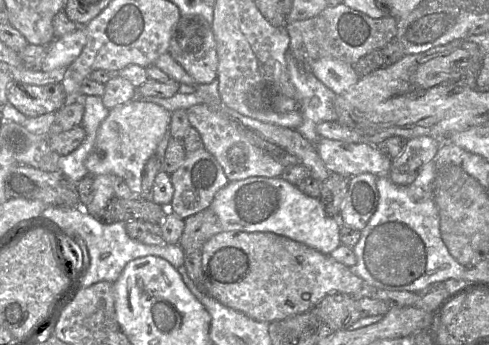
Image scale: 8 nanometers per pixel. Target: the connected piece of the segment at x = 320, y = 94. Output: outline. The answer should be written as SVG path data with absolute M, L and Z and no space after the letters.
M289 49L285 53L285 59L290 81L302 99L302 123L296 130L308 142L316 145L321 138L316 130L317 125L337 120L334 108L336 95L310 71L301 68Z

